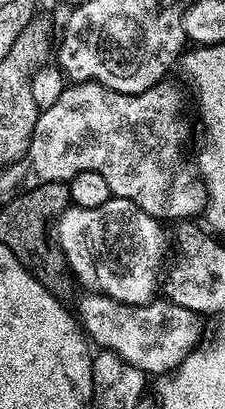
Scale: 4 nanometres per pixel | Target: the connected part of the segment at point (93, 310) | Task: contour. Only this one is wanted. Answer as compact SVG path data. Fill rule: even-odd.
M84 294L88 295L80 299L78 319L85 336L97 348L113 351L149 376L175 371L191 351L201 346L205 320L190 309L182 309L182 305L169 303L167 298L160 297L151 303L123 303L109 295Z

